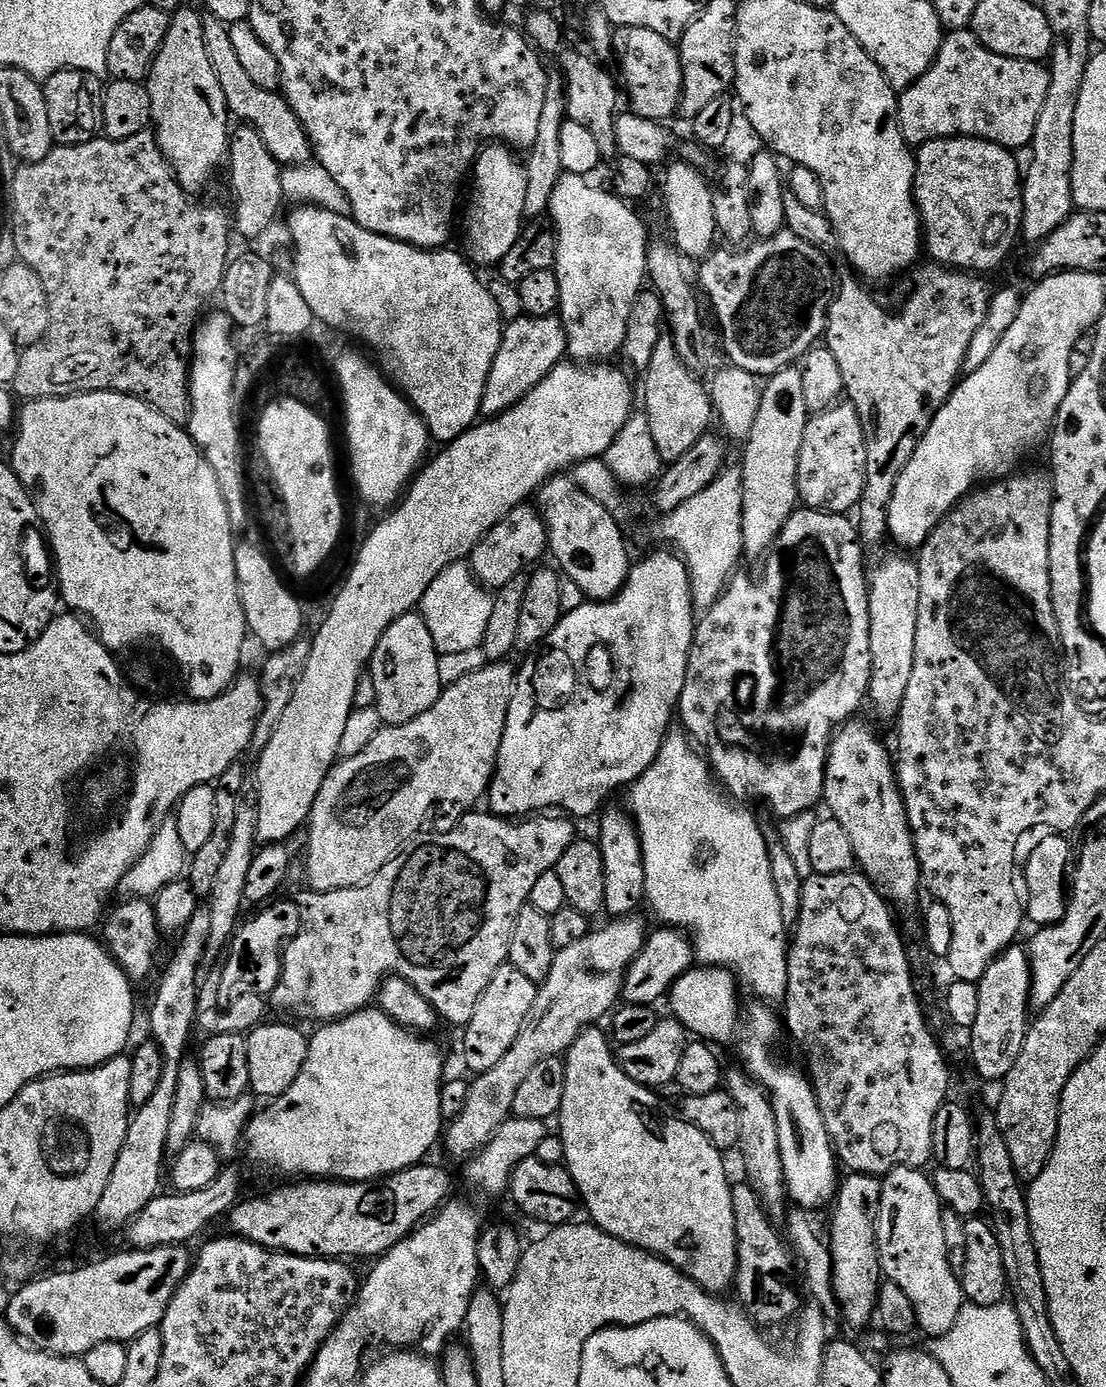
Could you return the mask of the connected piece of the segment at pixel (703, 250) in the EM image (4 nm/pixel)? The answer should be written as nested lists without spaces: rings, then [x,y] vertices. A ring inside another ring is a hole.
[[[687,162],[679,163],[667,165],[668,173],[664,176],[664,208],[668,211],[668,224],[672,227],[670,236],[676,249],[689,261],[699,262],[713,251],[717,243],[715,240],[718,240],[714,222],[713,189],[704,181],[704,174],[699,169]]]

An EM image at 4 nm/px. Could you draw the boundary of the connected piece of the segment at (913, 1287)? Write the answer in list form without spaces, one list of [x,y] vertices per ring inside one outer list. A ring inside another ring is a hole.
[[[896,1168],[883,1177],[876,1219],[876,1245],[883,1279],[902,1286],[906,1298],[910,1298],[910,1306],[914,1306],[917,1329],[931,1338],[939,1338],[948,1333],[954,1322],[958,1322],[958,1314],[964,1311],[966,1301],[960,1277],[950,1266],[950,1258],[946,1258],[946,1237],[942,1234],[944,1208],[931,1179],[924,1174],[919,1168]]]

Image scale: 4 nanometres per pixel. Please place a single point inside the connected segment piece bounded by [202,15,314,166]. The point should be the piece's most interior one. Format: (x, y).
(268, 112)

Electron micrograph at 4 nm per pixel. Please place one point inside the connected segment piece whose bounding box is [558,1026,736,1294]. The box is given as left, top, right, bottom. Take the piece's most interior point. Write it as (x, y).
(653, 1181)

